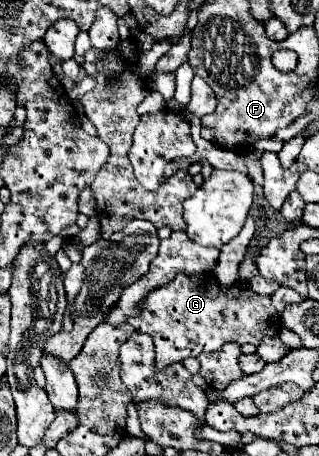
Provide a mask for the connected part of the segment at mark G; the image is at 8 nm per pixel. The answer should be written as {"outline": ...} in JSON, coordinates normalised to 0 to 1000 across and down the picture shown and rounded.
{"outline":[[[564,599],[545,616],[470,638],[445,660],[439,660],[439,686],[426,695],[395,700],[426,726],[445,726],[476,739],[483,761],[489,761],[489,805],[527,805],[539,796],[577,792],[583,783],[621,783],[627,774],[671,772],[683,768],[708,748],[734,752],[790,752],[809,757],[821,739],[834,735],[871,735],[884,721],[884,700],[871,682],[859,678],[853,660],[840,647],[809,647],[771,616],[740,616],[727,629],[696,634],[671,599],[633,599],[633,603],[577,603]]]}

